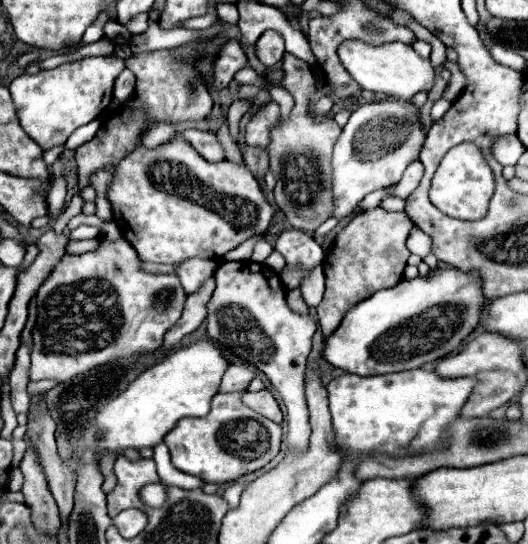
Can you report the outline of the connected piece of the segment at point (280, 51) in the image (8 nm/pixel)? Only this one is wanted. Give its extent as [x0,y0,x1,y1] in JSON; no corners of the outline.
[256,30,284,66]

